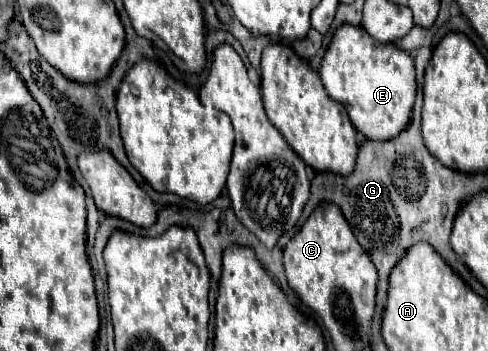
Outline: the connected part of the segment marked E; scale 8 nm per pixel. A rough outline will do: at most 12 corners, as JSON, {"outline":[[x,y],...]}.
{"outline":[[342,25],[320,79],[372,141],[406,129],[410,53]]}

